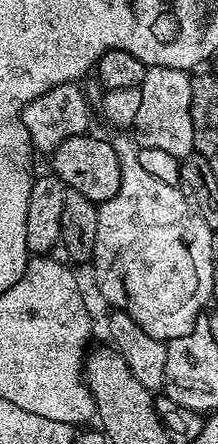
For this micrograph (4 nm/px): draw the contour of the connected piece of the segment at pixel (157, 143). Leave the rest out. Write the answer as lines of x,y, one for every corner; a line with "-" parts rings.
148,67
141,90
141,106
133,125
134,135
144,148
165,150
177,157
195,152
193,114
191,113
192,77
181,68

